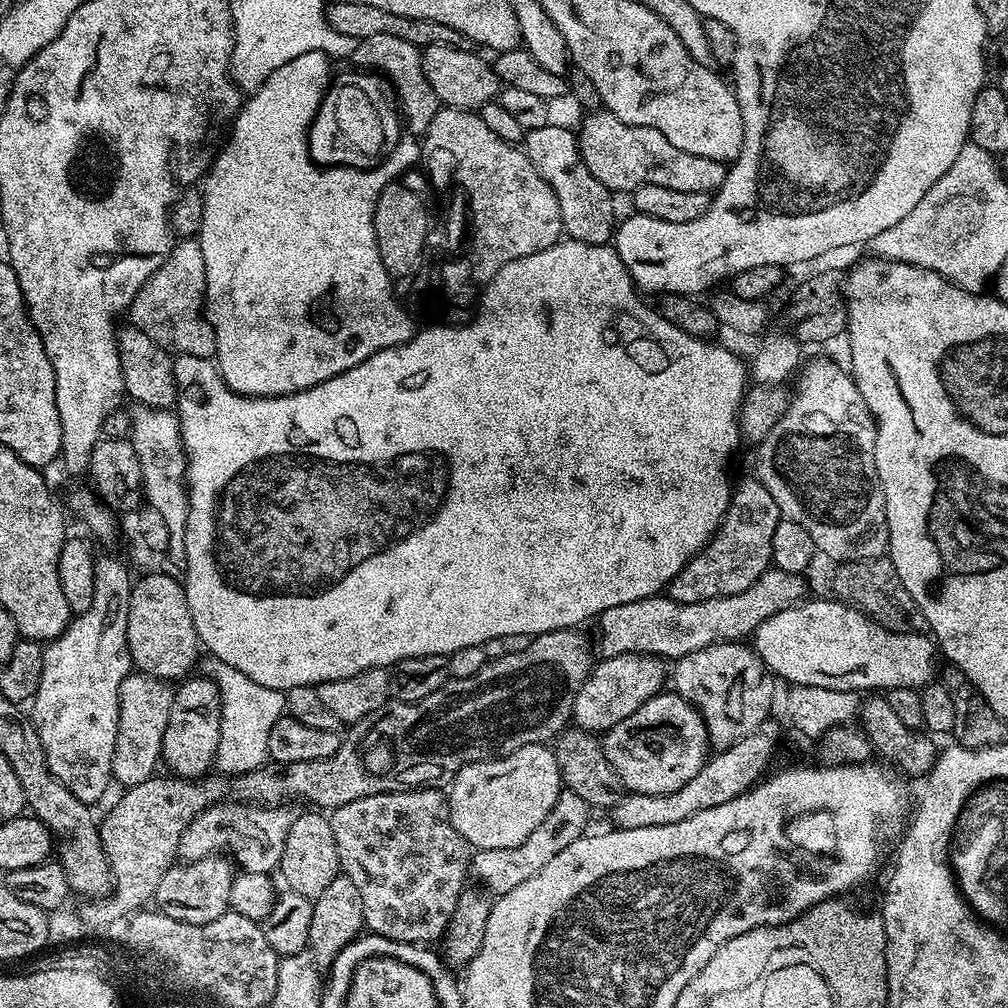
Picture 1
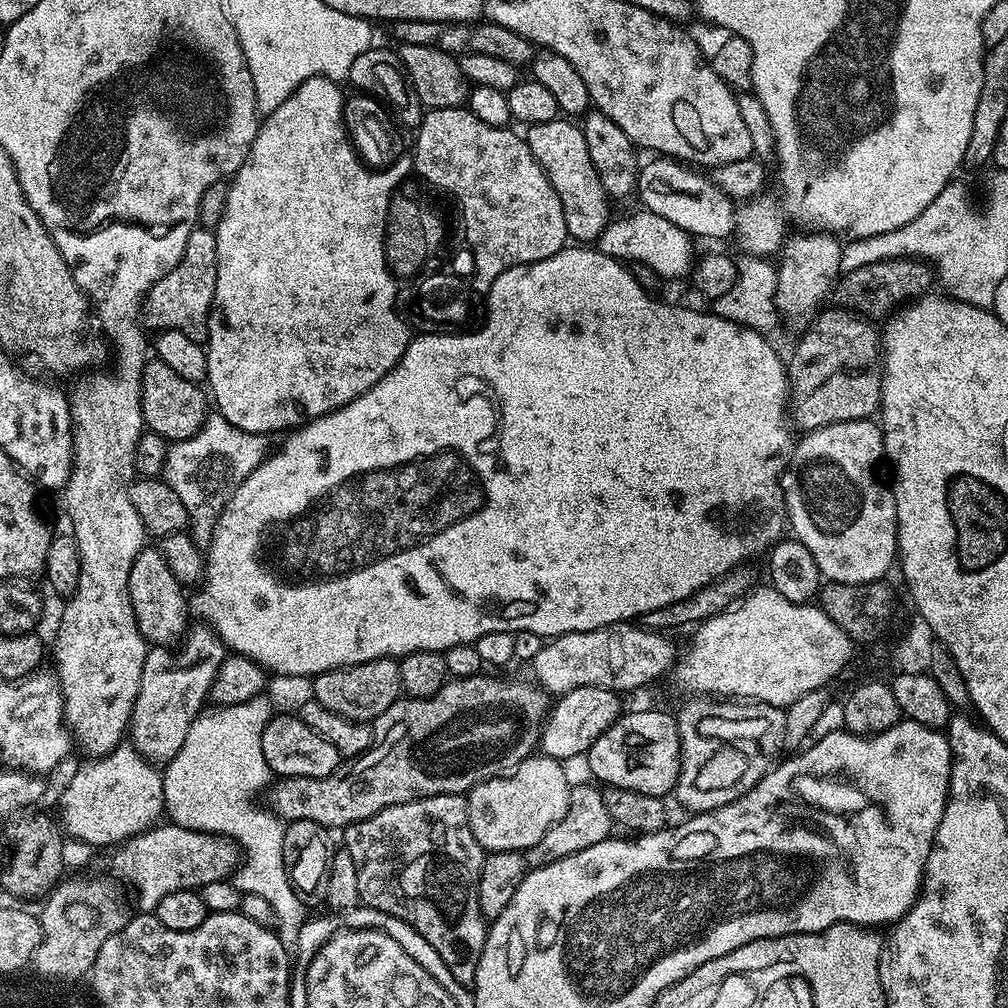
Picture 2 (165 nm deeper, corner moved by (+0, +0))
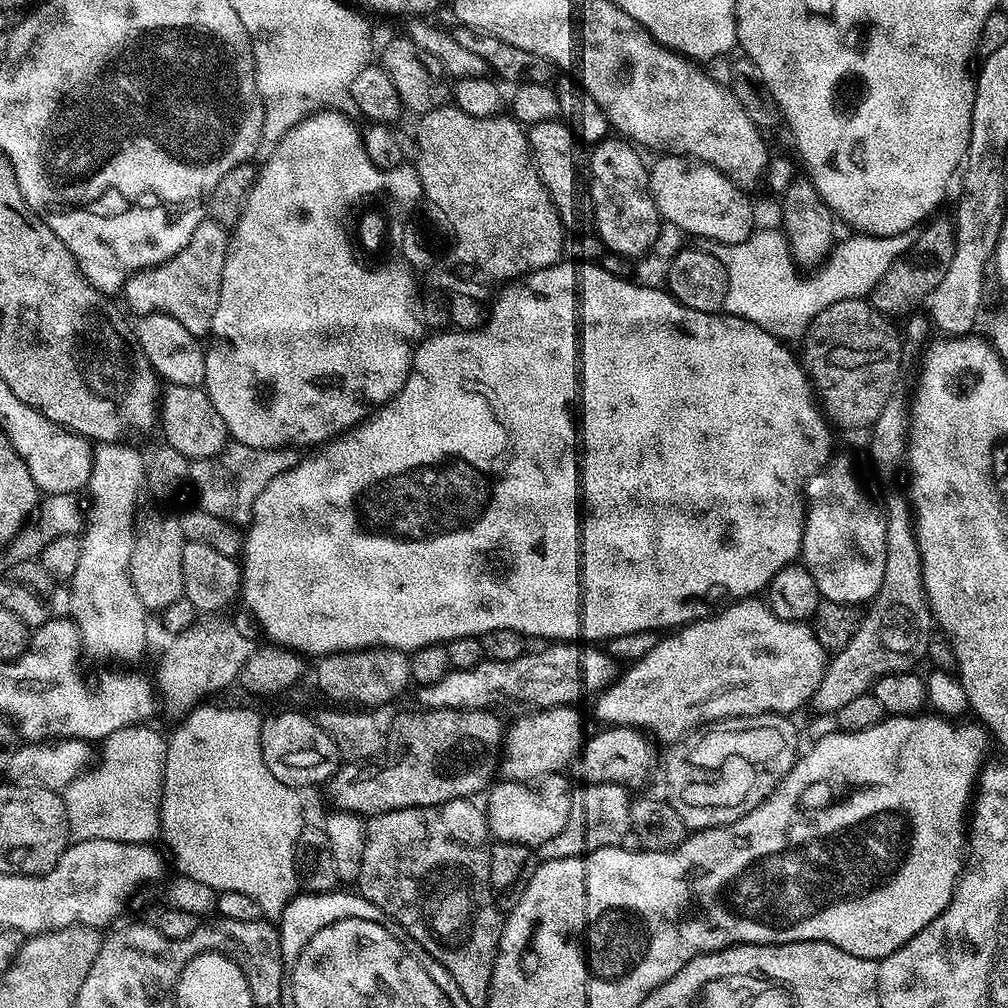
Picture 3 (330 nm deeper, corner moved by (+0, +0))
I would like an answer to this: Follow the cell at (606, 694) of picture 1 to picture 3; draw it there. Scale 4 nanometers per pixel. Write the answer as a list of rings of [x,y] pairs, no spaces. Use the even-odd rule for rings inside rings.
[[[565,706],[563,708],[545,708],[543,712],[529,712],[527,714],[521,714],[511,721],[512,729],[509,730],[505,736],[502,736],[502,744],[504,740],[504,757],[500,760],[500,776],[505,780],[522,780],[525,782],[535,782],[542,776],[551,776],[553,774],[560,774],[565,771],[564,767],[571,765],[575,761],[578,753],[582,748],[582,735],[580,736],[580,716],[576,713],[577,709],[572,706]]]

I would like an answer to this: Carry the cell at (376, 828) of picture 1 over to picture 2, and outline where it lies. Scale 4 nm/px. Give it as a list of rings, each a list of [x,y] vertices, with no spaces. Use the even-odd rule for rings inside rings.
[[[463,795],[421,796],[418,800],[395,804],[370,818],[349,824],[343,829],[342,836],[343,851],[354,858],[358,870],[360,904],[402,918],[402,922],[414,926],[414,930],[438,950],[442,962],[450,966],[450,974],[454,974],[458,982],[475,985],[486,935],[486,921],[478,906],[478,882],[486,852],[468,825],[467,799]]]

